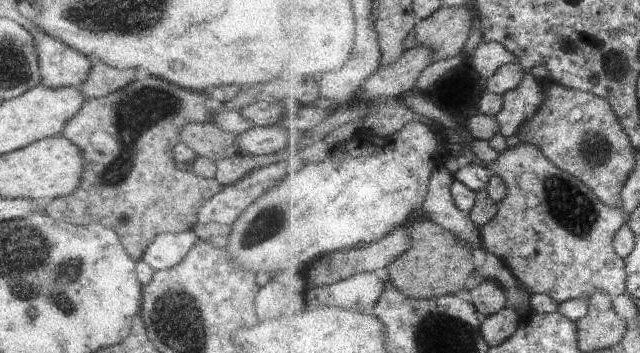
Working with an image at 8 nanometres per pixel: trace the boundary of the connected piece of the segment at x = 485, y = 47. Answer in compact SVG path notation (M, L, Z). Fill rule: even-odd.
M485 41L476 50L474 58L476 58L476 68L486 78L492 78L506 64L519 62L519 59L510 51L510 48L506 48L504 44L497 41Z

